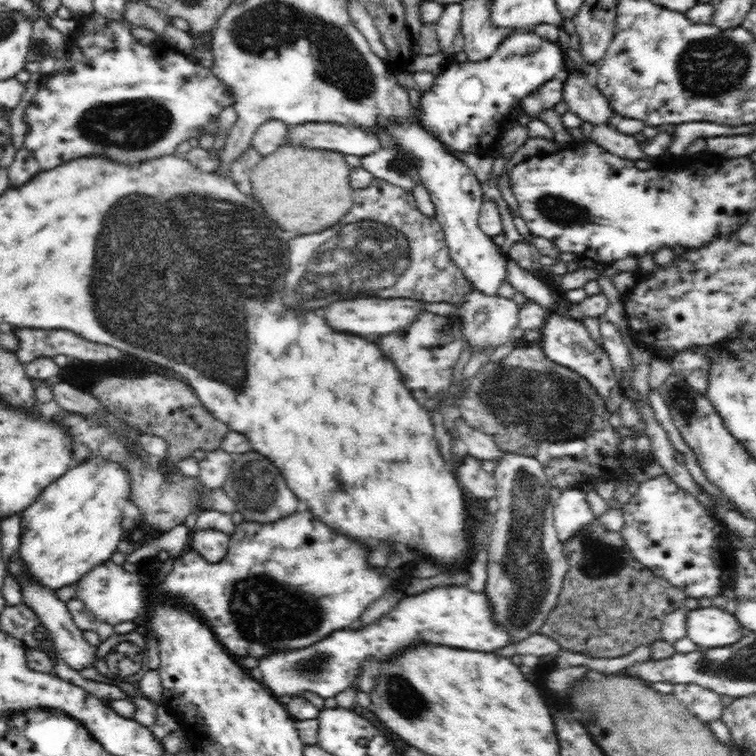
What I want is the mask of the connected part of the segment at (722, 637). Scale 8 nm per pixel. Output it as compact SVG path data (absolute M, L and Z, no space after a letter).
M712 605L688 610L687 636L698 648L722 648L740 641L746 632L731 610Z

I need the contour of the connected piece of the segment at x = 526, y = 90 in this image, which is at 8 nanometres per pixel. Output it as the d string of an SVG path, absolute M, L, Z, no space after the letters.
M519 30L504 37L490 58L481 61L452 61L451 64L448 64L439 75L435 76L432 87L422 92L419 109L414 109L415 116L419 123L427 128L447 151L476 153L484 146L491 149L494 142L500 142L496 140L500 136L500 128L502 128L498 124L498 120L504 118L506 112L510 112L514 102L522 100L548 80L555 79L556 73L560 69L568 72L569 65L568 58L558 42L550 42L534 32L528 33L528 31Z

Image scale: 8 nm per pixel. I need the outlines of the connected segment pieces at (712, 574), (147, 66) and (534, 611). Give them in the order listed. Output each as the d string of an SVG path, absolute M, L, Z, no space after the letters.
M658 475L640 483L636 494L620 509L624 515L624 528L620 533L626 541L626 546L632 551L634 558L654 571L656 576L682 589L686 596L698 600L720 595L729 586L734 558L727 537L723 535L721 528L715 526L709 510L692 493L680 488L668 475Z
M94 11L88 16L82 16L78 20L77 32L70 36L66 41L66 54L68 61L64 68L52 73L44 80L44 84L39 86L38 91L34 94L30 105L25 109L23 120L28 125L28 132L25 134L23 146L32 152L38 161L41 171L54 170L58 168L64 161L74 160L74 156L104 156L109 160L125 162L125 164L142 164L142 161L154 160L166 154L176 153L176 147L181 142L189 138L198 138L203 133L211 133L214 137L218 133L216 118L221 110L226 106L233 106L234 94L225 86L225 84L211 71L211 69L200 66L188 58L184 58L184 54L178 58L174 58L172 50L160 52L152 46L144 46L140 44L134 35L132 35L133 25L130 21L124 19L106 19L104 15Z
M502 452L492 472L497 482L496 498L499 503L495 512L494 526L487 546L487 582L484 592L488 595L494 621L508 627L511 643L526 639L531 633L540 632L549 612L557 605L563 580L569 566L562 542L553 525L552 499L548 495L551 485L542 470L542 464L534 457Z

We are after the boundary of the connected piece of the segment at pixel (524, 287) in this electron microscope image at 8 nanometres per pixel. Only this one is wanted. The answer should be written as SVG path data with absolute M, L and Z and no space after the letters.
M506 256L506 278L517 292L522 293L524 297L530 301L534 301L536 305L549 310L550 313L561 311L562 308L557 306L557 296L546 283L534 277L530 271L518 266L514 260Z

